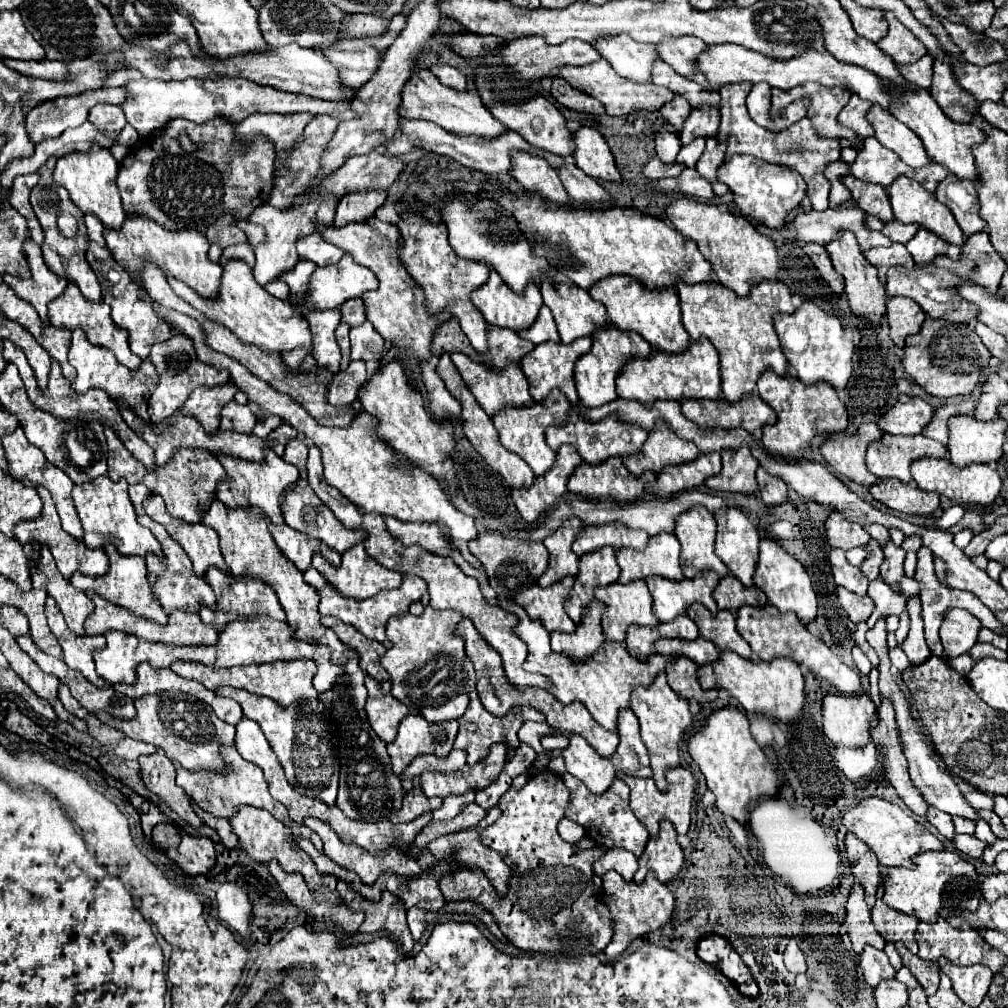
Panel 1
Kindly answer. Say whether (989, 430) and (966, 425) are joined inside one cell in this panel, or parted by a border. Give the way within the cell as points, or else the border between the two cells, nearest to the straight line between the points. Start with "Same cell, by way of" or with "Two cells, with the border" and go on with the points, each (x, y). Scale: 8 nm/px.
Same cell, by way of (978, 428)

